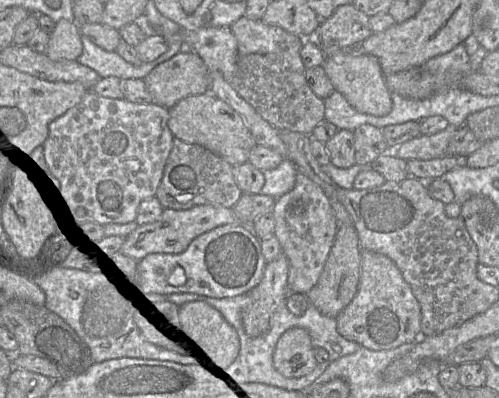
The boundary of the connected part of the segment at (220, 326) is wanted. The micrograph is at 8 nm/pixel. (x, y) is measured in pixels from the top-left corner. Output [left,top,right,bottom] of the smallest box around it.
[181,300,240,365]

